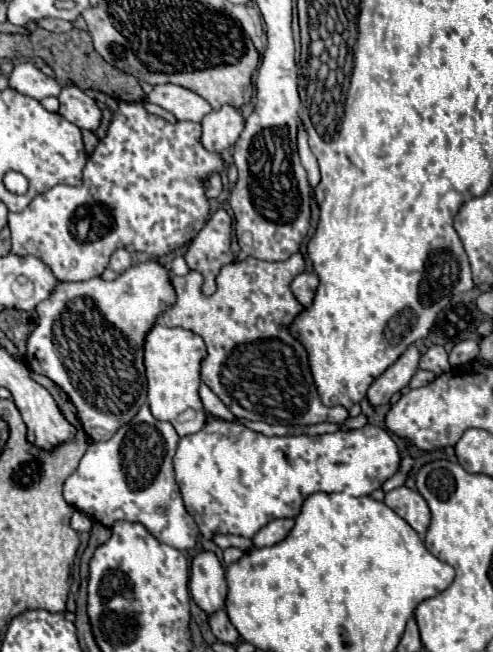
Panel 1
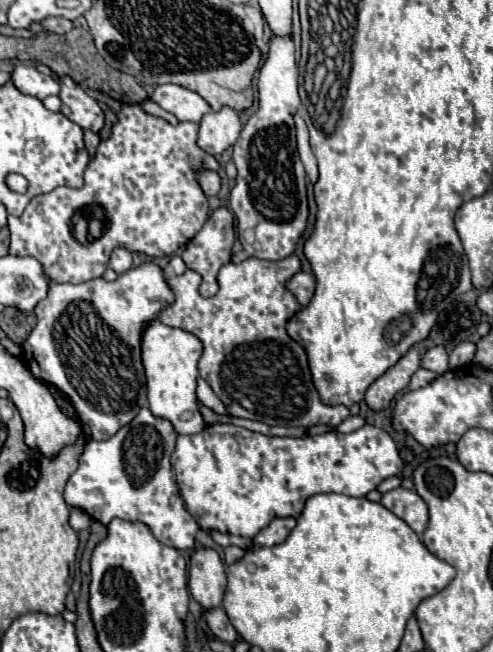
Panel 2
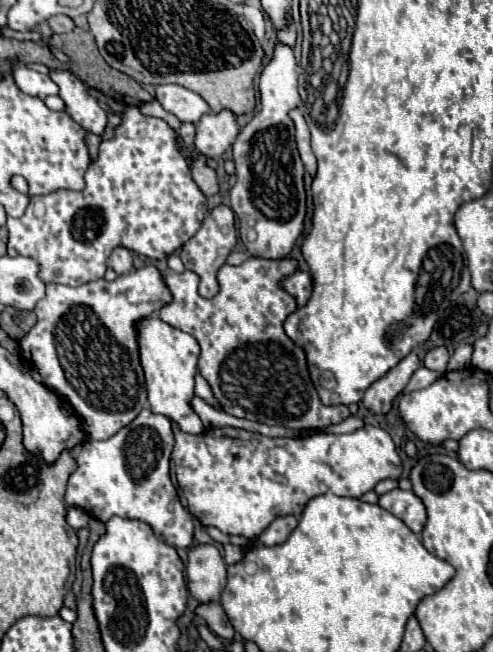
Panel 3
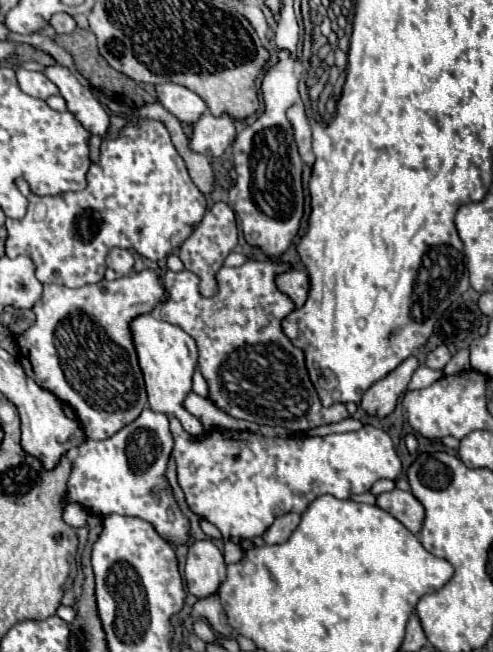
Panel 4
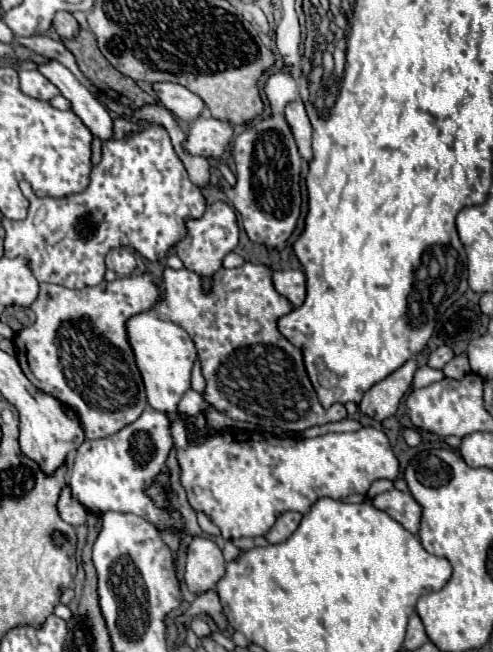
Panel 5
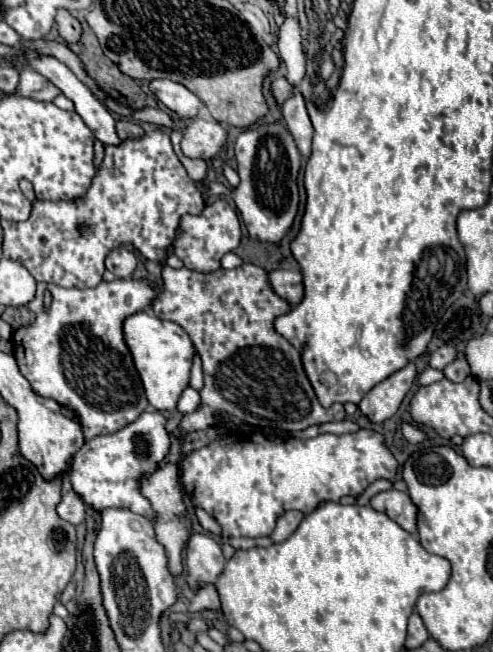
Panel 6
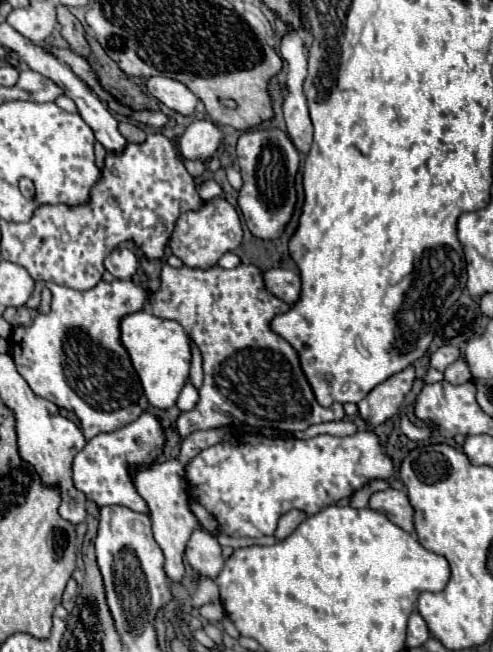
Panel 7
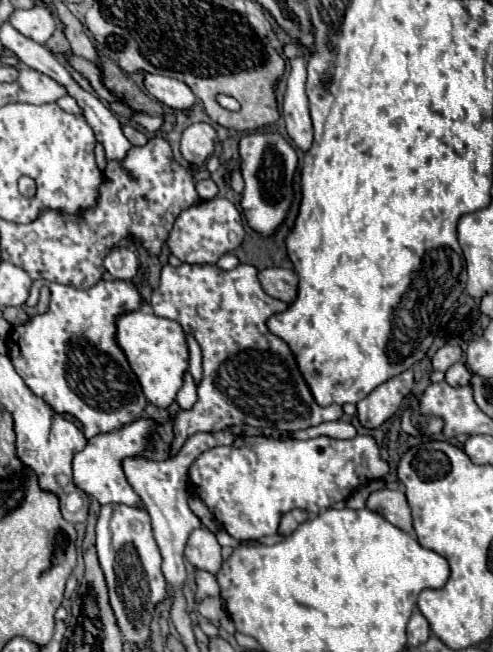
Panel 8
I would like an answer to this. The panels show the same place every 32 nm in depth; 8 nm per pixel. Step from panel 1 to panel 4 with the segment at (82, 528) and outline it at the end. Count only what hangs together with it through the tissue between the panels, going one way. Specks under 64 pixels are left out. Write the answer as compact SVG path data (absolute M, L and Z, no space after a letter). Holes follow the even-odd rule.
M66 504L66 506L64 506L64 520L66 520L72 528L80 528L80 526L86 526L88 512L86 512L82 506Z

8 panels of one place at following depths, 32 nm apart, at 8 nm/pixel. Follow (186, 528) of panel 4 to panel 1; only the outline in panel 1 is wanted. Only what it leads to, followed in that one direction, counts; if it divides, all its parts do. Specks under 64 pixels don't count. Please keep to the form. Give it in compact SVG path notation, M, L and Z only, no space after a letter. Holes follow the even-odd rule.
M144 404L110 440L90 442L76 472L64 482L66 502L104 526L120 520L140 522L156 540L178 550L192 550L198 540L198 526L178 498L180 490L172 466L178 440L174 426L156 420Z

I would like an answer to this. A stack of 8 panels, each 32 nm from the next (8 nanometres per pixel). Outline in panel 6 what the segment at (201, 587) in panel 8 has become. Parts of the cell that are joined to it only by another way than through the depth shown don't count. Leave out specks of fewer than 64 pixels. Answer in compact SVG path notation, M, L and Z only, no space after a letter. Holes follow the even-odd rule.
M204 586L196 592L194 600L190 602L190 608L188 612L190 614L196 614L196 612L202 612L202 610L214 610L214 612L220 612L220 600L218 600L218 592L214 586Z

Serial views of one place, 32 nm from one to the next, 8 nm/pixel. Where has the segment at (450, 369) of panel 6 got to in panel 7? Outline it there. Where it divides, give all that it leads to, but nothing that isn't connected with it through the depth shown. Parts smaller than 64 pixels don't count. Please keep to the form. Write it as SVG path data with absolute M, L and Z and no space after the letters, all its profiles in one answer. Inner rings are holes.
M456 360L456 362L452 362L446 370L444 370L444 376L446 376L446 380L448 382L452 382L452 384L464 384L464 382L468 382L470 378L472 378L472 374L470 374L470 370L468 370L468 364L466 364L466 360Z

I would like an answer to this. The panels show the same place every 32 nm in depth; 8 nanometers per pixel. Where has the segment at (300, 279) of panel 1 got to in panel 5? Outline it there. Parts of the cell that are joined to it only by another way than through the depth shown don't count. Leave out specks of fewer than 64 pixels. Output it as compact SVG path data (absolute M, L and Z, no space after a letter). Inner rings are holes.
M278 270L272 276L276 290L286 296L296 308L306 298L306 276L302 270Z

